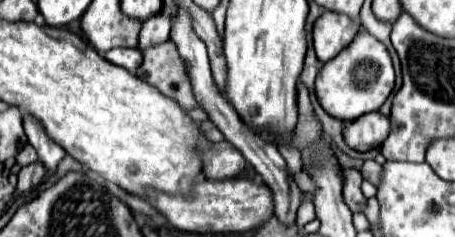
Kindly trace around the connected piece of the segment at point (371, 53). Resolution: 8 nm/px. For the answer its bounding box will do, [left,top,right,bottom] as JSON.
[315,29,395,121]

